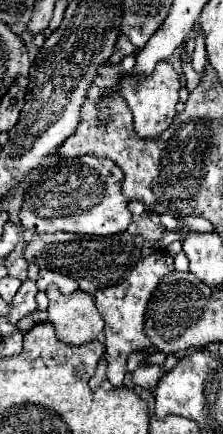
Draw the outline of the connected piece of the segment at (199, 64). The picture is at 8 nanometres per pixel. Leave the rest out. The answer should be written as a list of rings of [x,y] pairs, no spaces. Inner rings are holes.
[[[198,32],[196,36],[196,48],[194,48],[194,54],[192,54],[192,66],[198,74],[204,72],[204,64],[206,64],[206,48],[204,48],[204,36],[202,32]]]

